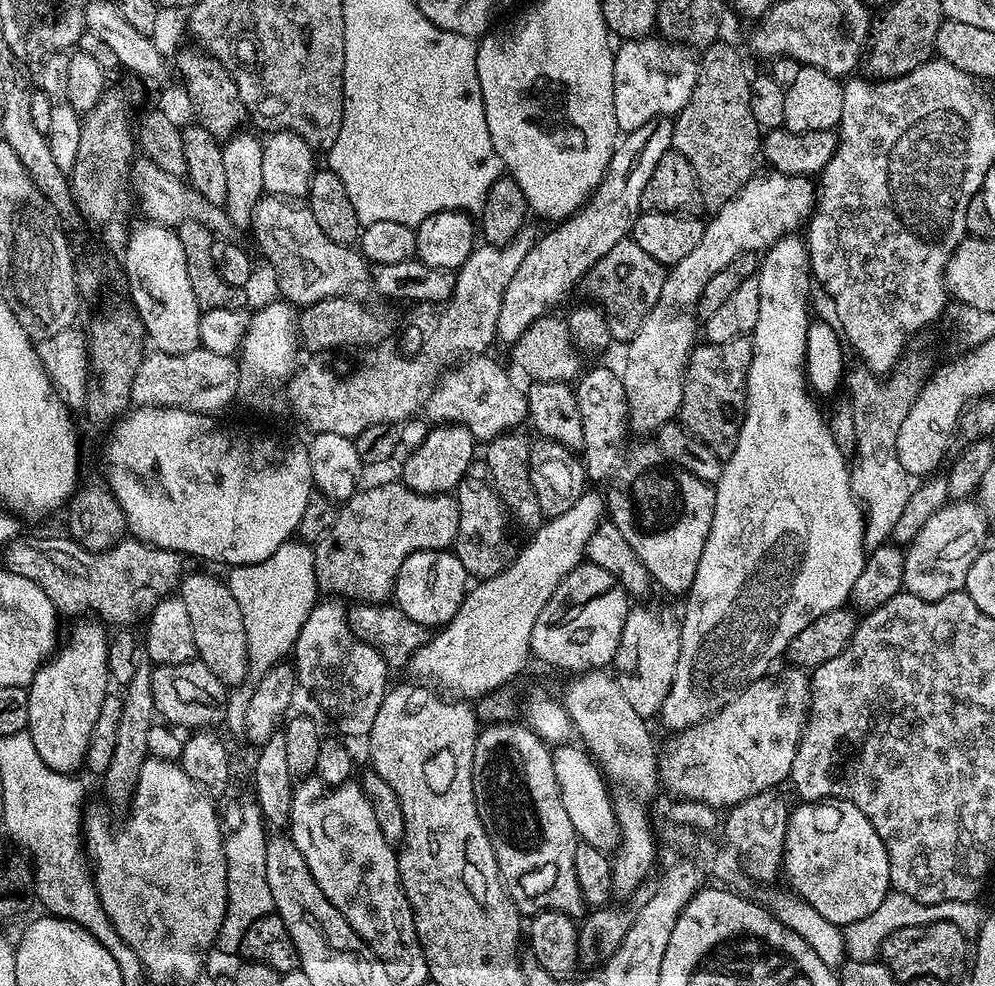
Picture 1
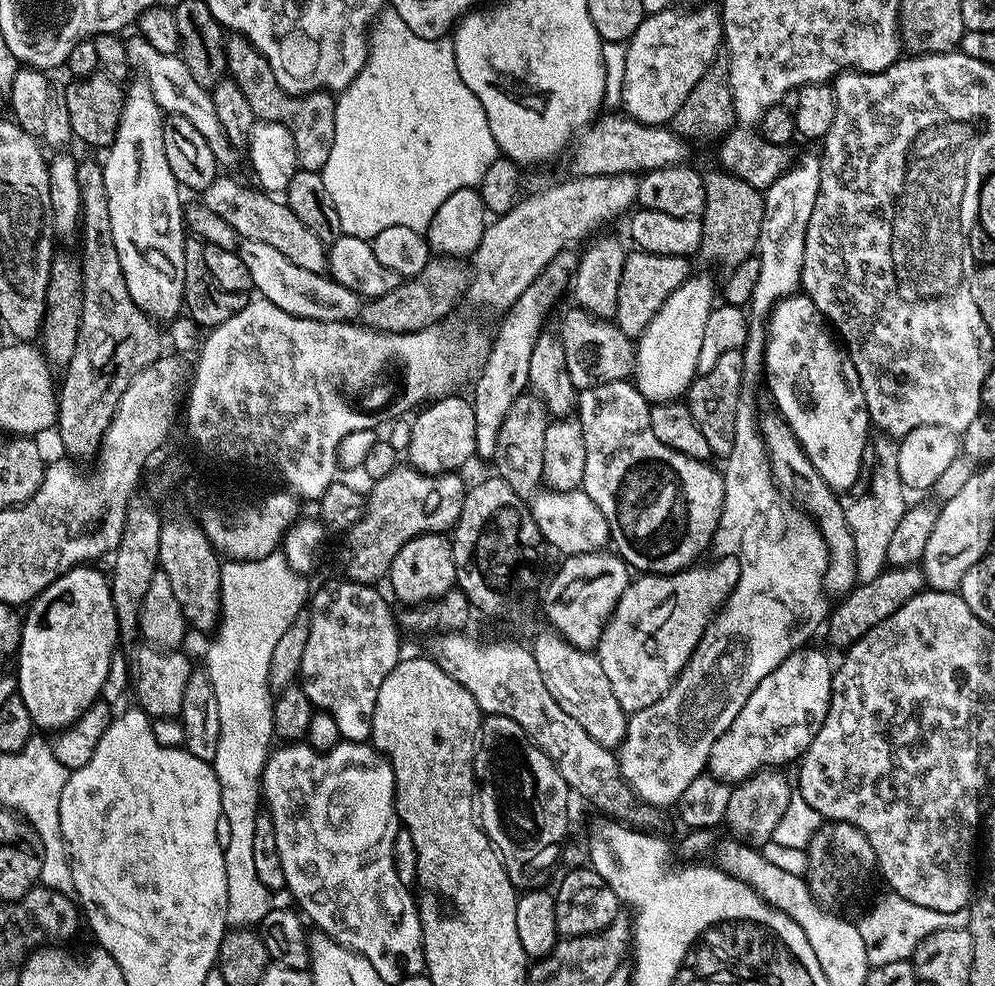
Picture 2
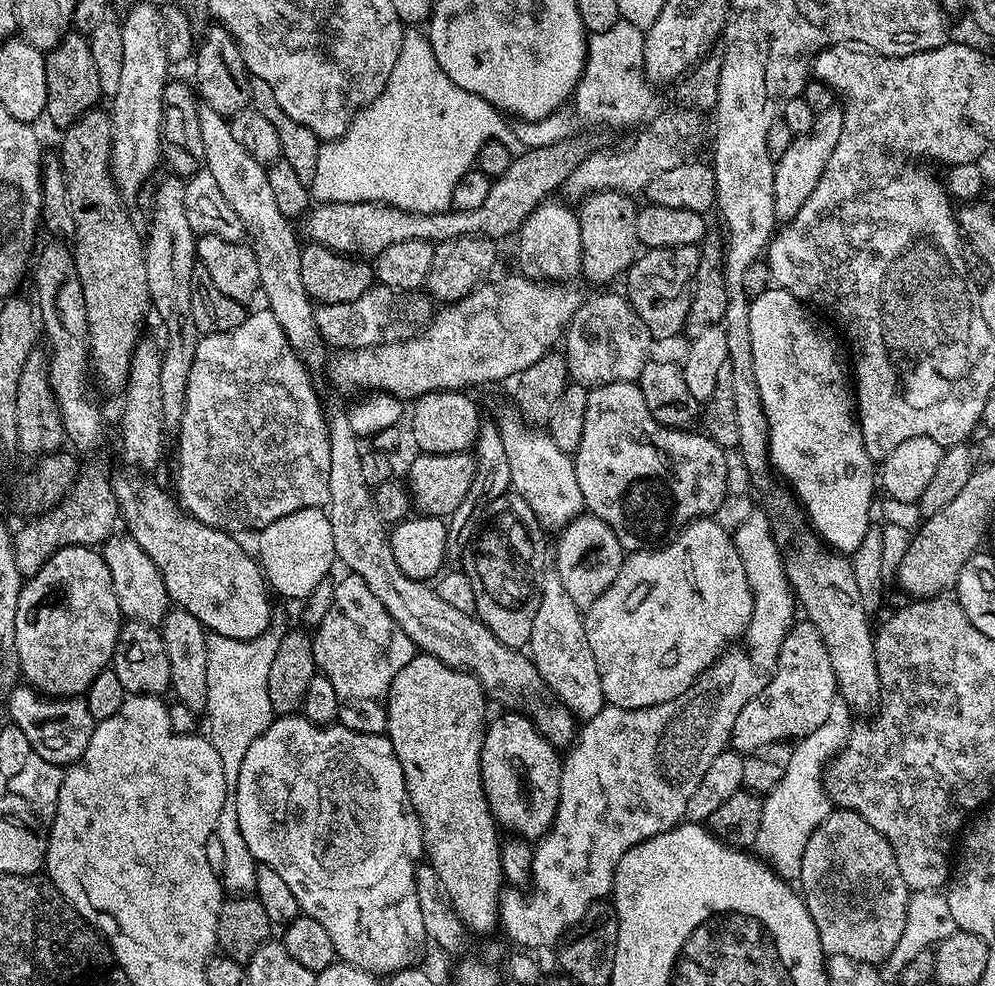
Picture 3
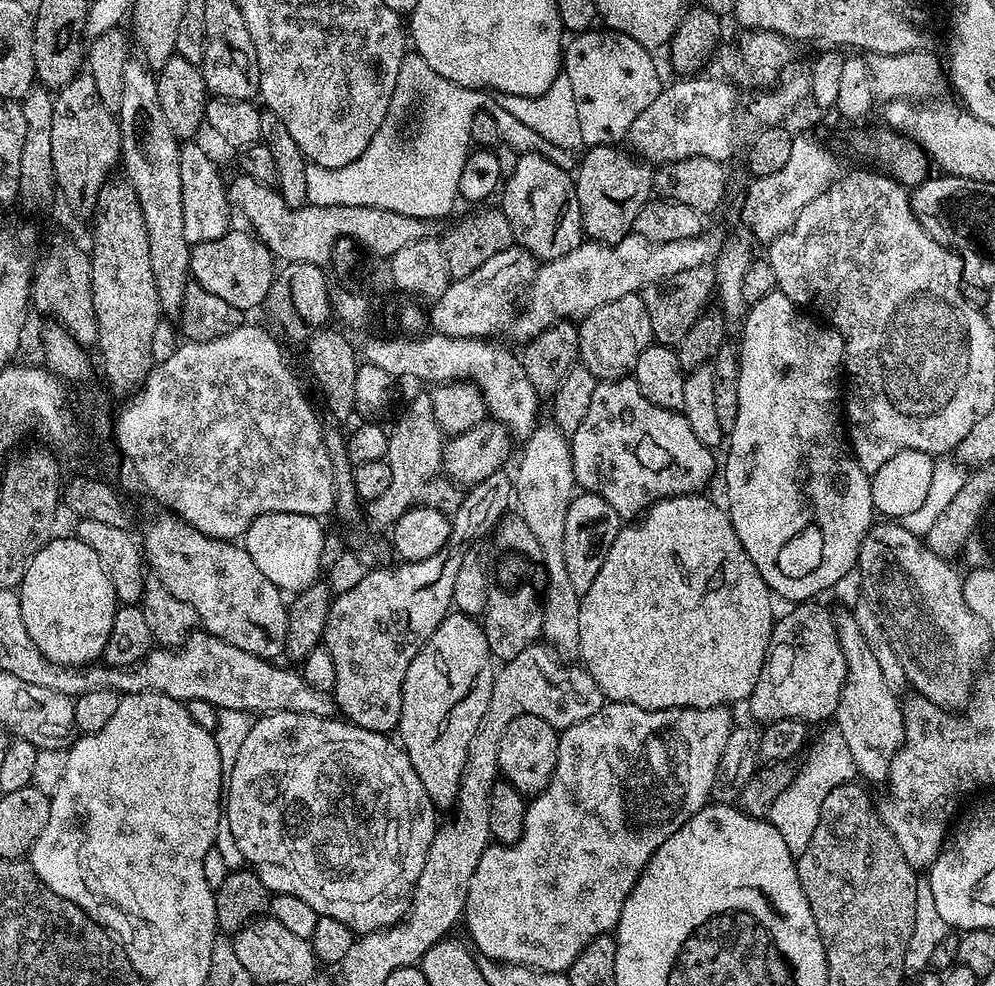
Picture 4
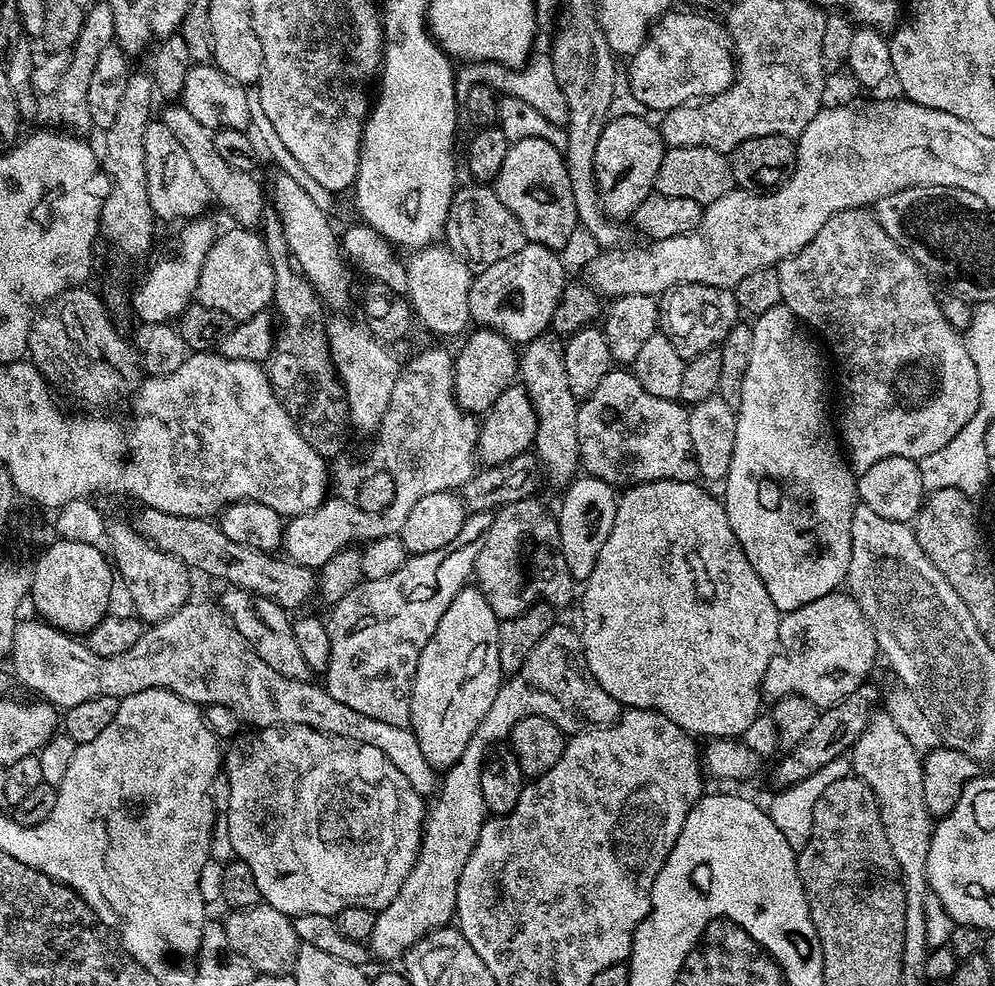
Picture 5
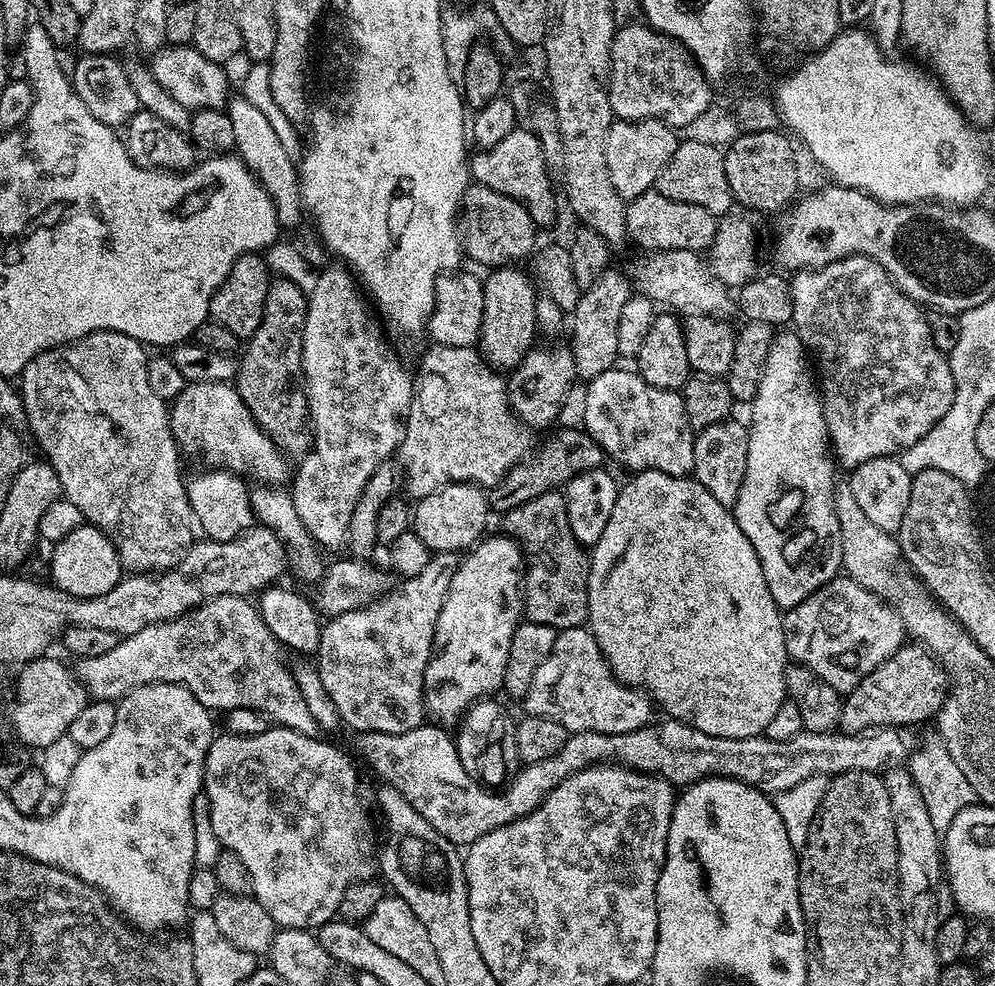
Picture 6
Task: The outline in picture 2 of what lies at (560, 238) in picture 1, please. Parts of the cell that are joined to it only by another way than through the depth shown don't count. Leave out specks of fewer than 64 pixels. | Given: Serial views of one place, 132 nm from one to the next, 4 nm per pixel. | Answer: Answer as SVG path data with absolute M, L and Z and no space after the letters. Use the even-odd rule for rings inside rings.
M565 250L534 278L532 285L526 289L512 307L503 313L504 321L496 338L491 340L487 349L484 363L475 377L476 393L470 396L474 410L474 440L476 442L476 456L479 459L491 461L496 454L498 446L498 430L502 430L502 422L506 422L506 414L510 406L514 406L514 398L525 395L529 387L530 353L534 351L534 342L538 342L542 329L545 327L544 319L548 311L560 300L560 295L569 291L572 277L576 274L577 253Z

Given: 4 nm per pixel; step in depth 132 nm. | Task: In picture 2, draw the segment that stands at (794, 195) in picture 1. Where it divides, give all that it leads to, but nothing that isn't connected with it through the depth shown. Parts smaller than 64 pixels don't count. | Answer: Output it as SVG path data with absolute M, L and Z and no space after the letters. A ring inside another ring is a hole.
M696 274L689 275L686 282L682 282L682 286L678 286L678 290L674 290L674 294L670 294L670 298L666 298L666 302L662 302L662 306L658 310L658 314L654 314L654 318L650 322L650 326L646 326L646 330L635 341L636 345L636 370L634 373L634 383L637 390L652 404L664 404L667 400L680 400L681 397L687 393L692 381L698 375L698 353L702 350L702 333L706 330L706 318L710 318L714 305L718 300L718 288L712 285L712 280L708 276L696 276Z

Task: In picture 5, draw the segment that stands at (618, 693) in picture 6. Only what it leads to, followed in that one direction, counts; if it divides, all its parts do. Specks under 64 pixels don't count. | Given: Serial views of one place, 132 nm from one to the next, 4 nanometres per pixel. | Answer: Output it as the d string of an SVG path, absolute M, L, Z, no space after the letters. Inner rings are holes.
M560 622L553 623L552 629L544 635L542 642L538 642L538 646L534 646L534 650L530 650L530 658L526 658L526 662L517 672L511 673L501 683L498 694L494 694L494 702L490 705L490 710L486 710L486 718L482 718L482 722L478 722L478 730L474 730L474 738L470 738L470 742L466 742L466 750L462 750L462 758L458 758L458 762L454 762L454 766L450 766L443 773L442 779L438 784L438 791L435 793L434 799L431 801L430 807L427 809L424 817L424 835L420 837L420 852L416 855L416 861L412 869L406 874L406 878L402 882L402 886L398 890L398 894L394 894L394 902L390 902L390 906L386 906L381 912L376 913L376 921L374 922L374 930L372 931L371 938L366 942L367 947L370 949L371 955L376 956L380 960L396 960L399 961L403 957L407 948L411 948L412 943L416 940L421 940L425 934L432 932L435 928L442 928L453 923L456 914L456 887L458 886L458 878L462 874L462 866L466 866L466 858L470 858L470 850L474 850L474 846L478 842L478 834L482 834L482 826L486 819L486 809L484 807L484 799L482 798L482 766L484 760L487 758L490 749L499 740L507 741L509 739L512 728L518 722L522 722L522 718L527 716L544 716L550 722L554 722L560 728L560 731L565 734L575 734L585 726L607 726L612 724L620 717L622 706L614 698L610 698L610 694L606 694L606 690L602 690L602 686L598 686L598 682L590 674L590 670L586 666L586 658L584 657L584 647L580 641L580 633L575 627L567 628L566 625Z

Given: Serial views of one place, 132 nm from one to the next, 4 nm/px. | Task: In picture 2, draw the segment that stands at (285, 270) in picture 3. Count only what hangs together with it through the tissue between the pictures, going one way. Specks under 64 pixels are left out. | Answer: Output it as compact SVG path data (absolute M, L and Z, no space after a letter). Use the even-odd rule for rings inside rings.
M139 34L127 37L128 57L132 72L139 74L150 86L154 102L158 102L160 111L169 116L181 116L198 129L198 134L206 138L206 146L210 146L210 154L214 154L217 165L224 170L232 170L236 164L236 149L226 138L226 130L222 130L222 122L218 122L218 110L214 110L212 93L207 88L198 86L190 70L186 70L186 62L179 54L162 54L154 50L150 42L146 42Z

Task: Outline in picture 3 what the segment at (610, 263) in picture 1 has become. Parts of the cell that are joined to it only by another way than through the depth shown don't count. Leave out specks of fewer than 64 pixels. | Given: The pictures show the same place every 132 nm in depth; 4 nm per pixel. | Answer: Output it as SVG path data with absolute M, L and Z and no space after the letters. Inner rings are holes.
M695 244L678 246L677 248L649 248L641 251L635 262L628 267L626 299L638 314L638 318L642 318L642 322L649 334L652 335L653 341L668 340L671 336L676 336L679 332L683 333L685 331L684 323L686 322L686 314L690 310L692 284L696 281L701 255L701 249Z

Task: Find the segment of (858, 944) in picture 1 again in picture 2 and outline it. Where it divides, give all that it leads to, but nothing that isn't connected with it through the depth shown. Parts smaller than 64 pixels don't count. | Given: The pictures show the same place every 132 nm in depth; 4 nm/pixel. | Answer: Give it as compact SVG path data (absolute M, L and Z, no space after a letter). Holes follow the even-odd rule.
M887 894L861 920L858 927L862 934L862 942L866 945L866 958L873 968L886 966L890 962L911 960L914 950L930 934L947 928L968 928L970 912L968 908L943 912L942 910L926 910L926 906L917 906L906 898L895 894Z

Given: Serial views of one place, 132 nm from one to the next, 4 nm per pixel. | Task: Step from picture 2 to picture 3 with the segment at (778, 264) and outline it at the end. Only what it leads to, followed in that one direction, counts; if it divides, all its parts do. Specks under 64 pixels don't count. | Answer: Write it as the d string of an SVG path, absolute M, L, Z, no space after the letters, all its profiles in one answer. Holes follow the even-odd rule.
M833 106L830 110L815 113L816 120L805 131L804 135L793 139L792 144L776 161L774 174L774 210L776 219L787 222L798 214L798 210L814 194L814 186L818 186L818 178L822 170L826 170L826 162L830 162L830 154L834 154L834 146L838 138L842 138L843 107Z

